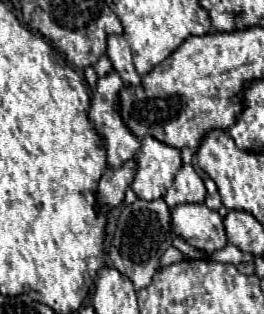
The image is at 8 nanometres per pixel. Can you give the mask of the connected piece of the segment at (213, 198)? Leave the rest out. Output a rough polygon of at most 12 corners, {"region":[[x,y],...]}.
{"region":[[204,178],[208,196],[206,206],[218,210],[222,206],[218,188],[212,178]]}

